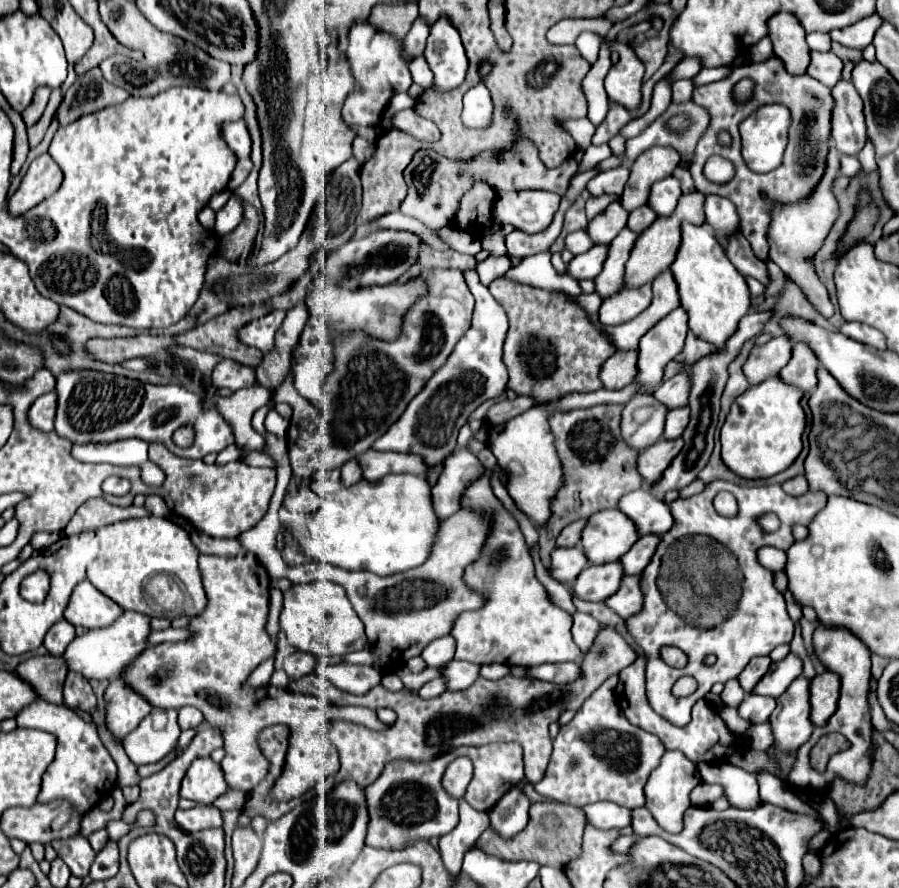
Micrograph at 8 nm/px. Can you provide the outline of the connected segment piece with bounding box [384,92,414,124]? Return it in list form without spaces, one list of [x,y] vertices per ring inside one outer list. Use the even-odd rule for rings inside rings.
[[[408,92],[396,94],[396,96],[392,98],[392,102],[388,104],[388,110],[386,110],[386,114],[384,114],[384,124],[386,124],[386,122],[390,122],[390,118],[394,116],[394,112],[404,110],[404,108],[412,108],[412,106],[414,106],[414,98],[410,98],[410,94],[408,94]]]

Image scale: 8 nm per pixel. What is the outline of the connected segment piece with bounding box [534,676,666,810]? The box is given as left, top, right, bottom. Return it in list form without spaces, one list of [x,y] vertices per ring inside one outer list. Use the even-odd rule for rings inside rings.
[[[618,676],[608,678],[584,702],[572,722],[560,728],[546,774],[534,784],[538,794],[570,806],[586,806],[600,800],[610,800],[630,810],[644,806],[644,784],[666,750],[654,734],[632,726],[624,718],[614,696],[616,682]]]

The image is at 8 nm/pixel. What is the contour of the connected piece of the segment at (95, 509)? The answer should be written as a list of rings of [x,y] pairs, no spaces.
[[[88,500],[68,522],[68,526],[64,528],[64,534],[78,534],[82,530],[96,530],[104,524],[112,524],[116,520],[126,520],[126,518],[138,518],[138,516],[147,516],[149,512],[146,508],[136,508],[136,506],[128,506],[128,508],[120,508],[120,506],[112,506],[104,500]]]

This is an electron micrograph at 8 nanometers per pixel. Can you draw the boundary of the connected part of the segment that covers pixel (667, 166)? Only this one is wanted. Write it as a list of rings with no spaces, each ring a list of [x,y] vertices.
[[[654,146],[646,150],[634,164],[630,172],[628,186],[620,196],[620,204],[626,212],[640,208],[648,202],[648,190],[654,182],[668,178],[680,164],[680,154],[672,146]]]

